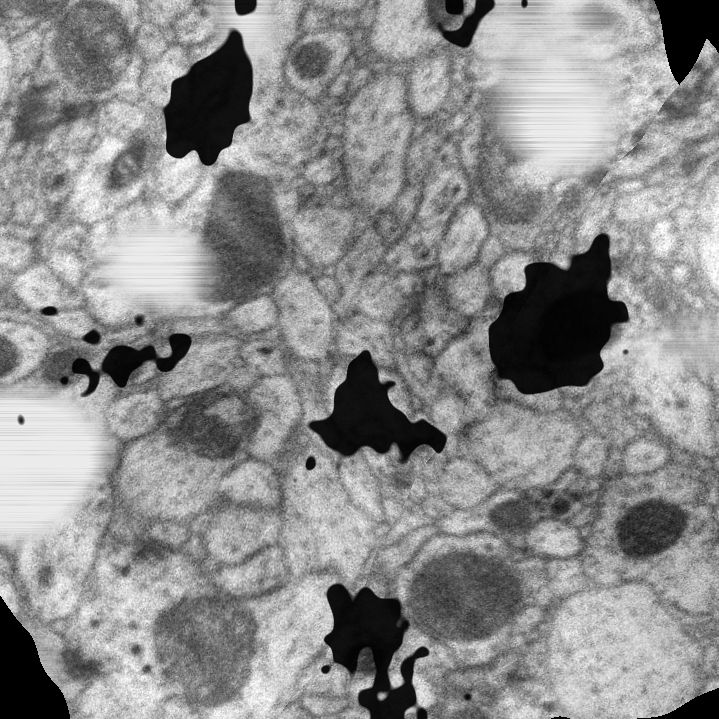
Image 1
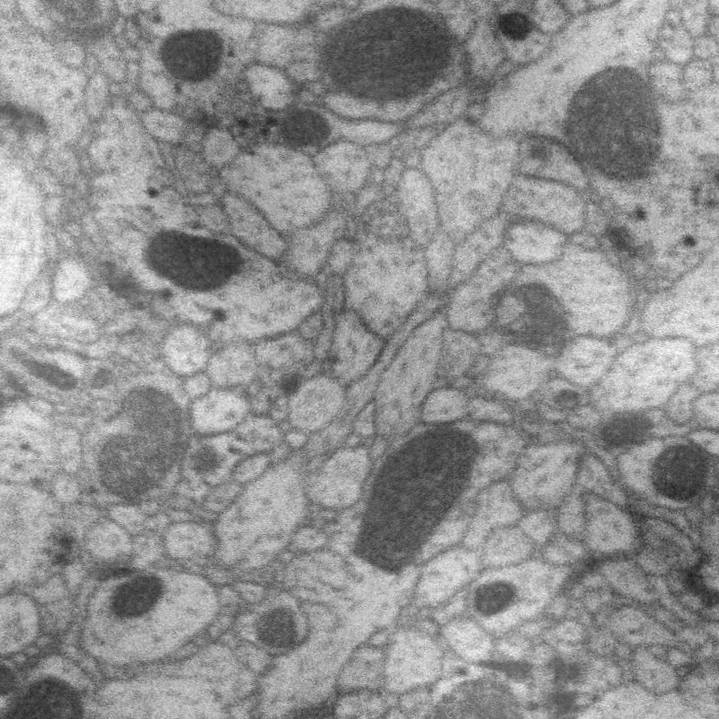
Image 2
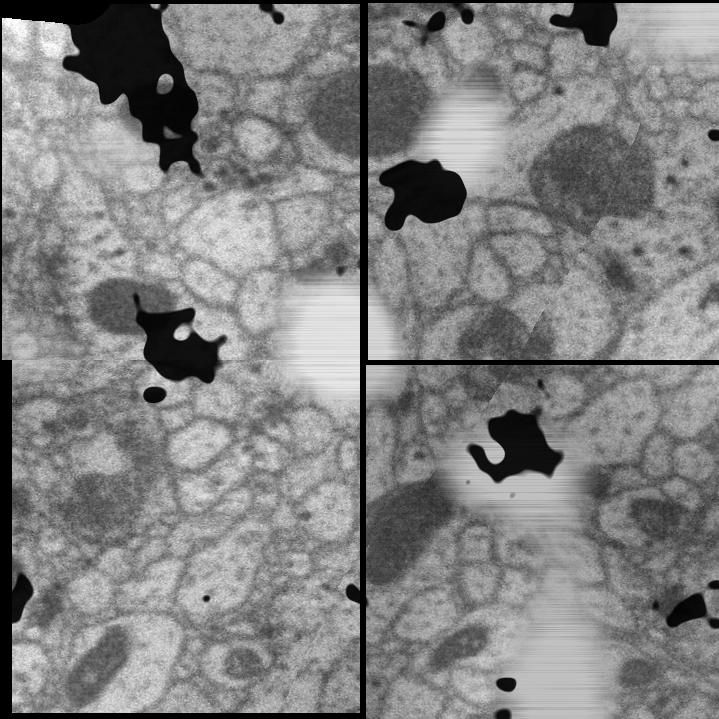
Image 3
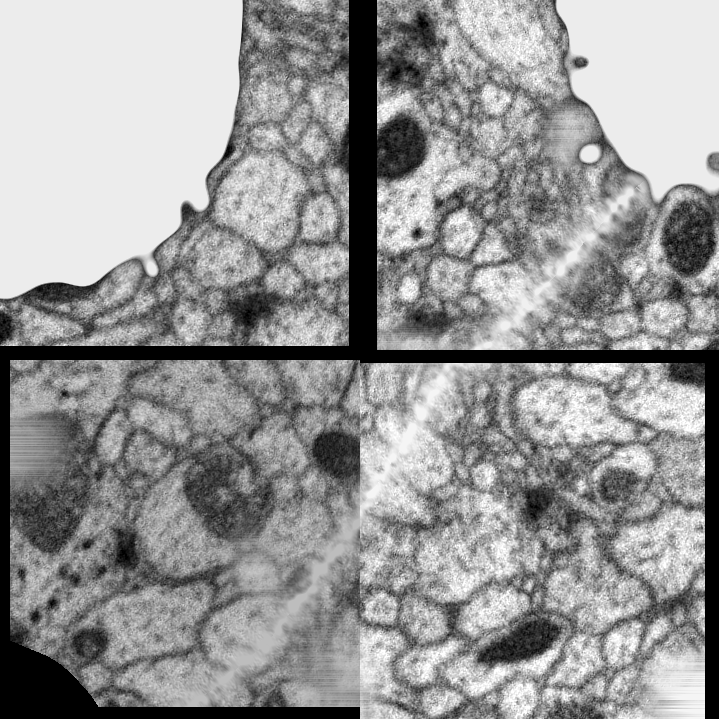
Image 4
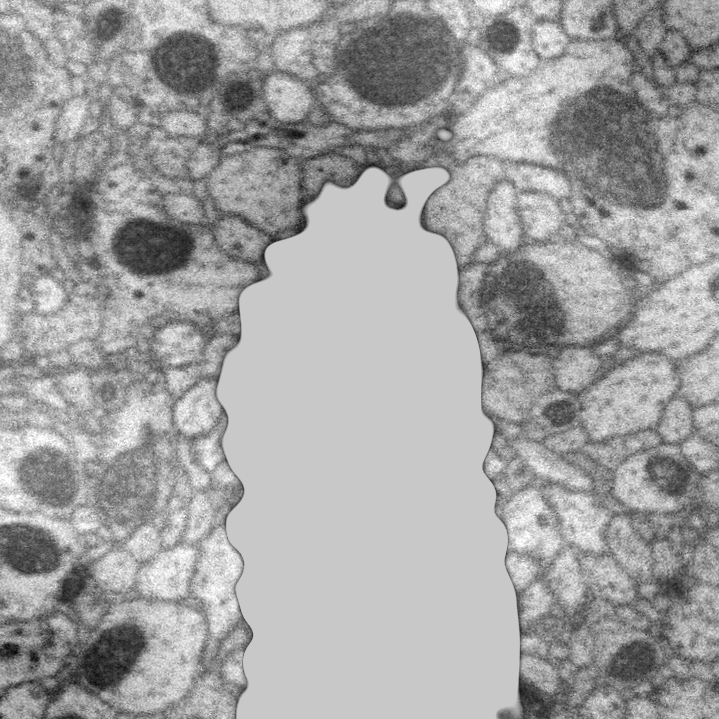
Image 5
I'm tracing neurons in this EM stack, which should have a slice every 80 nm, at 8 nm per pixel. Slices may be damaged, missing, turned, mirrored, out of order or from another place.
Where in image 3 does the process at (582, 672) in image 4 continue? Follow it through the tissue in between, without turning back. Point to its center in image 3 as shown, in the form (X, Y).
(411, 701)

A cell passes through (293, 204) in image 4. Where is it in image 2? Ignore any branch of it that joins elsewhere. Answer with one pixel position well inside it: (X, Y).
(283, 183)

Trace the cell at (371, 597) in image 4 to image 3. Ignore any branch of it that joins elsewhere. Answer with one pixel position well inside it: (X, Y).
(476, 546)

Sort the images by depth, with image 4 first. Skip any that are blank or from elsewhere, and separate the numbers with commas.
4, 5, 3, 1, 2

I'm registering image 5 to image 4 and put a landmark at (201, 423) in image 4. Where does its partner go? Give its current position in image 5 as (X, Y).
(478, 236)

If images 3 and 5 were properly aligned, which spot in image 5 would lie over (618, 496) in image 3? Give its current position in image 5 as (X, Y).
(641, 457)

